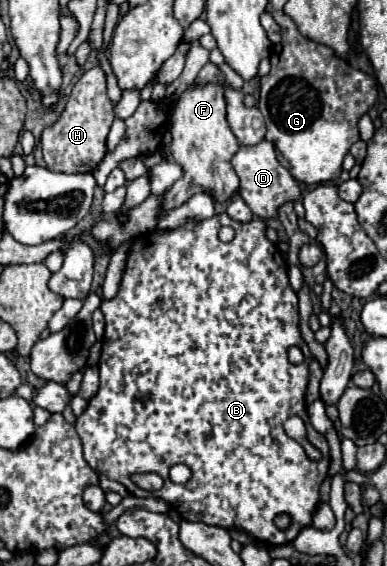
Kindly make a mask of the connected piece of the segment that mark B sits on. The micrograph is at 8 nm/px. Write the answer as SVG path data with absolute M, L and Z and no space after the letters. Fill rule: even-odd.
M216 214L208 220L188 220L186 224L178 226L178 228L166 230L166 234L144 234L144 236L136 236L132 240L132 246L128 250L128 260L124 266L124 274L122 274L122 280L118 286L118 294L112 300L104 300L100 306L100 310L106 318L106 332L104 332L102 352L100 352L100 362L98 362L100 390L88 402L82 416L76 418L76 432L82 438L84 460L90 464L90 468L94 468L96 472L104 474L110 480L124 484L132 496L162 498L162 500L170 502L170 506L184 520L204 522L204 524L220 526L226 530L242 530L242 532L250 534L252 540L264 544L266 548L274 548L274 546L290 544L302 528L312 524L312 516L320 502L320 484L328 476L330 452L328 452L326 438L322 434L318 434L312 428L312 424L308 422L304 394L306 394L306 386L308 386L308 362L312 360L312 354L310 354L308 346L304 344L300 330L298 330L298 296L290 288L290 282L288 282L288 264L282 260L282 254L276 248L276 244L272 244L266 238L264 230L266 230L266 224L258 218L254 218L248 224L242 224L242 222L234 222L228 214ZM220 226L234 226L236 240L222 244L218 240ZM292 346L298 346L304 352L302 364L290 364L288 348L292 348ZM290 416L300 416L304 420L306 430L308 430L308 440L324 454L322 462L312 462L308 456L304 456L304 448L296 440L286 436L282 424ZM174 464L186 464L192 470L192 478L186 484L174 484L168 478L168 470ZM134 472L156 472L164 478L164 486L158 492L146 492L132 482L130 476ZM282 512L292 516L292 526L286 532L278 530L272 520L276 514L282 514Z

